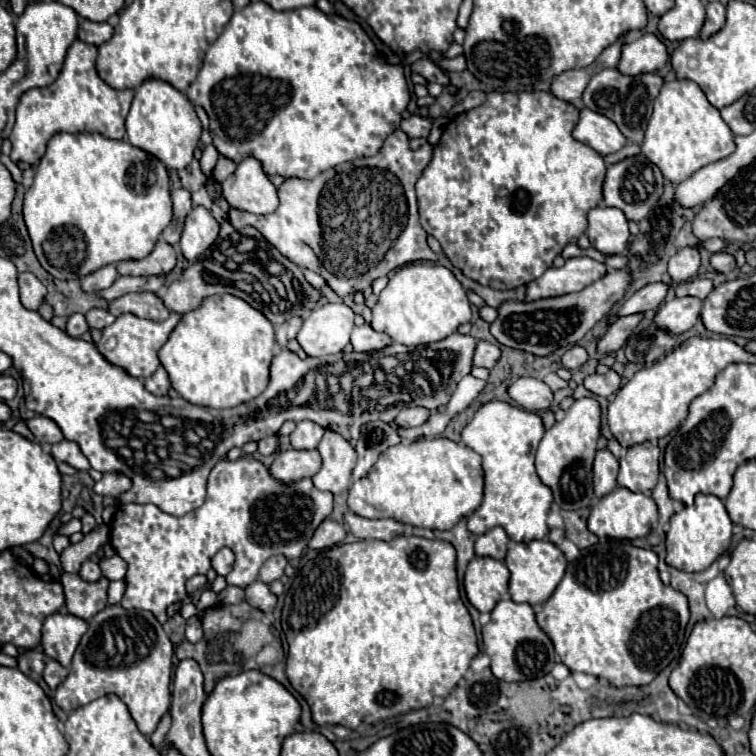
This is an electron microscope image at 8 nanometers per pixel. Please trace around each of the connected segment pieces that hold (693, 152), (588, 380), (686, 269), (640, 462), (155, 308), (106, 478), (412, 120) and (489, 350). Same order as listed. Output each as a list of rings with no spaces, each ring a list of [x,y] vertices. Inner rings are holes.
[[[672,80],[662,86],[656,98],[650,124],[644,134],[642,154],[656,164],[666,180],[680,184],[698,168],[718,162],[734,152],[734,134],[722,120],[720,112],[706,100],[706,94],[692,80]]]
[[[608,370],[608,374],[604,376],[592,374],[584,378],[584,386],[596,396],[612,396],[620,388],[620,376],[614,370]]]
[[[696,246],[680,248],[668,262],[668,274],[676,282],[684,282],[698,274],[700,268],[700,252]]]
[[[644,442],[628,448],[626,460],[630,464],[634,482],[638,484],[638,490],[644,494],[648,494],[658,482],[658,474],[660,474],[658,458],[660,458],[660,450],[652,442]]]
[[[136,292],[136,294],[126,294],[114,302],[110,302],[110,312],[114,316],[120,314],[136,314],[140,318],[148,320],[166,320],[170,316],[170,310],[162,302],[162,298],[156,292]]]
[[[118,472],[104,474],[102,480],[94,484],[94,492],[100,496],[120,496],[130,488],[132,488],[132,480],[124,474],[118,474]]]
[[[410,116],[406,120],[402,120],[402,126],[400,126],[410,138],[426,138],[430,128],[432,128],[432,122],[422,118],[422,116]]]
[[[478,340],[476,344],[476,350],[474,350],[474,358],[472,358],[472,366],[484,366],[484,368],[492,368],[496,364],[500,356],[500,348],[490,344],[490,342],[484,342],[484,340]]]

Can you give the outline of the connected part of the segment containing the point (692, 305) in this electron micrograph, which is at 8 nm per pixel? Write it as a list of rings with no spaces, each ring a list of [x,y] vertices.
[[[686,296],[686,298],[674,298],[670,302],[664,302],[656,316],[654,316],[654,324],[656,328],[670,332],[672,336],[680,336],[684,332],[688,332],[700,314],[700,300]]]

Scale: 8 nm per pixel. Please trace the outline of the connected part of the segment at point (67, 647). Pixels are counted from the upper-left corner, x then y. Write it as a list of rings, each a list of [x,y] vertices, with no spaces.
[[[52,614],[42,624],[42,650],[48,658],[70,668],[78,642],[86,632],[86,622],[70,614]]]

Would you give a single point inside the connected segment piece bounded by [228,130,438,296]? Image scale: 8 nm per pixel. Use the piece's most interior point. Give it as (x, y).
(362, 215)

